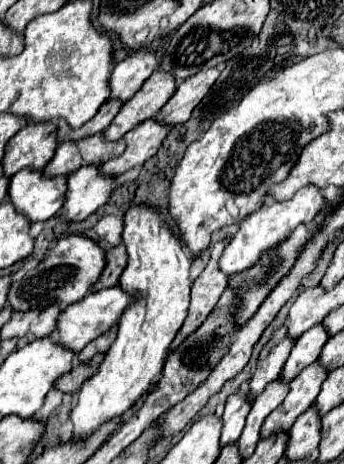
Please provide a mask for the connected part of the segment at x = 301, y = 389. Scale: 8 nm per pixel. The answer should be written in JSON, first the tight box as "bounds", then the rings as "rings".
{"bounds":[261,361,327,437],"rings":[[[315,361],[309,367],[305,367],[301,371],[301,375],[297,375],[291,381],[291,389],[285,397],[285,401],[265,419],[263,429],[261,429],[261,437],[269,437],[271,433],[277,431],[287,431],[291,429],[293,421],[313,405],[313,401],[317,399],[323,381],[327,379],[327,369]]]}

